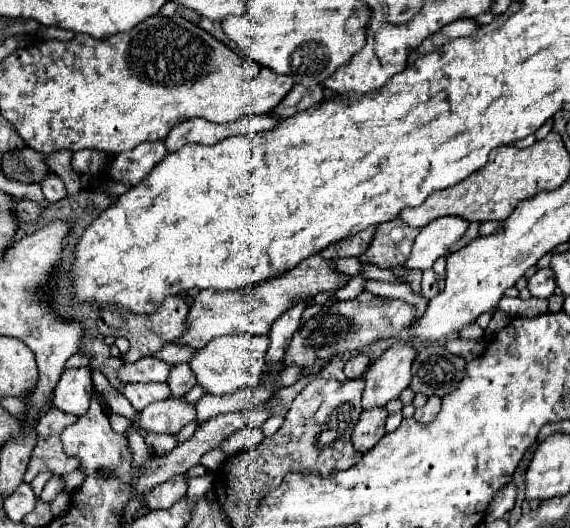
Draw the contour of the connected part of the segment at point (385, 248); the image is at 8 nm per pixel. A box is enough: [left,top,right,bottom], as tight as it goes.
[359,219,421,293]

